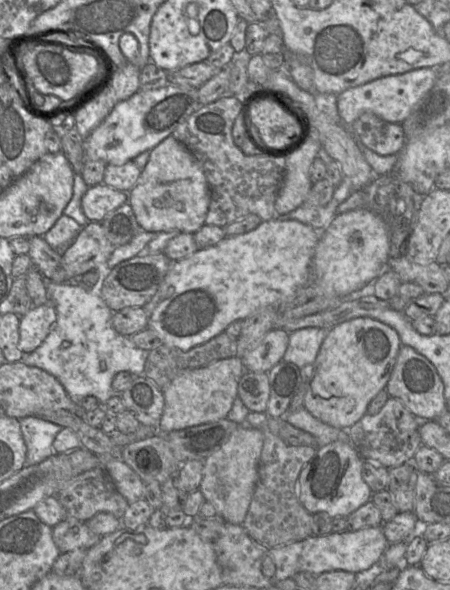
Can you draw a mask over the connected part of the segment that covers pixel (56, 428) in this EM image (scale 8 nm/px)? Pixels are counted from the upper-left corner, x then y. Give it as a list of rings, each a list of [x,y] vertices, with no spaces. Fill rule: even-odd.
[[[38,416],[20,419],[20,426],[27,447],[26,466],[38,464],[54,453],[53,441],[63,427]]]

